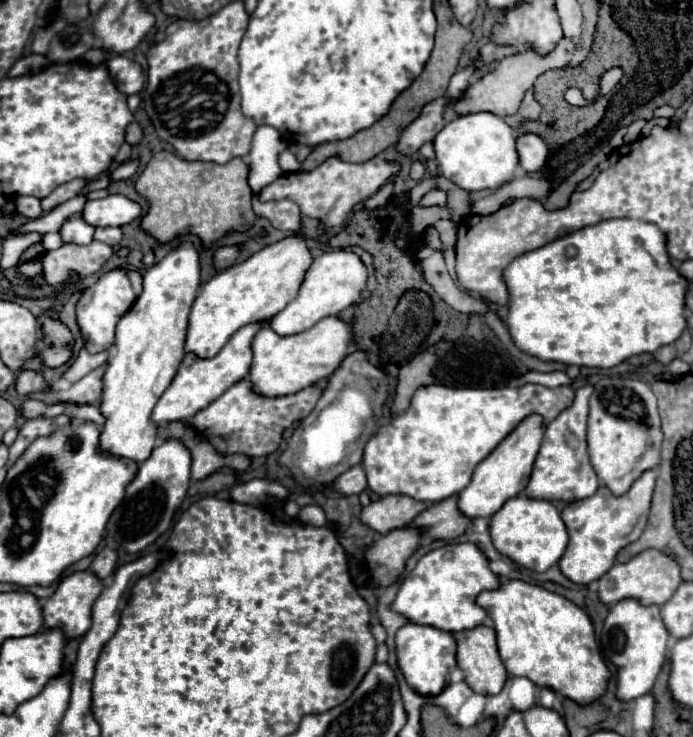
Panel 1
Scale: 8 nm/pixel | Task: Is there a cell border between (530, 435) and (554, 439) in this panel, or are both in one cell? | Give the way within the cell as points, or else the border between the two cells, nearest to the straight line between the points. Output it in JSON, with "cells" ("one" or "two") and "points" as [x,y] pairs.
{"cells":"two","points":[[525,492],[530,480],[533,464],[537,454],[539,454],[540,445],[543,443],[548,423]]}

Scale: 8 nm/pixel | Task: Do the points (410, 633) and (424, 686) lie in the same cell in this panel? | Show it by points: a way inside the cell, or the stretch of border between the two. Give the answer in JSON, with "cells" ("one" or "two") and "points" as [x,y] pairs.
{"cells":"one","points":[[419,638],[422,682]]}

